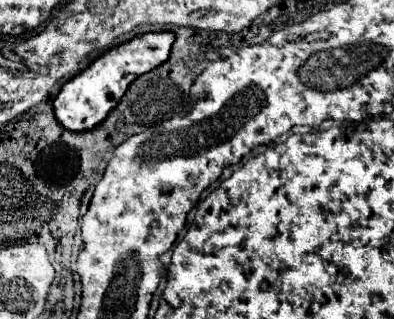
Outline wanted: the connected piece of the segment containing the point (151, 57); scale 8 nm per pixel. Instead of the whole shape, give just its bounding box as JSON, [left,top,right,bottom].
[54,32,174,132]

